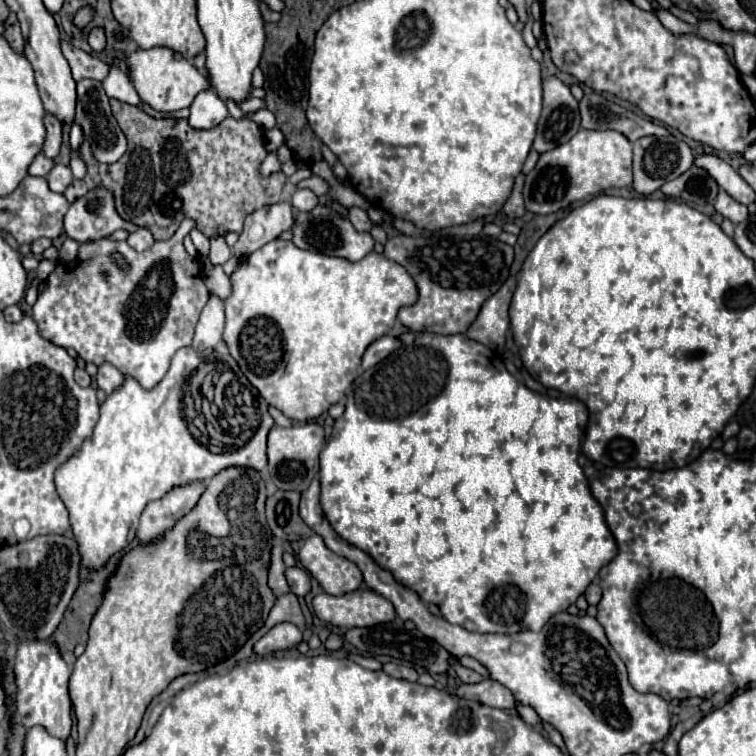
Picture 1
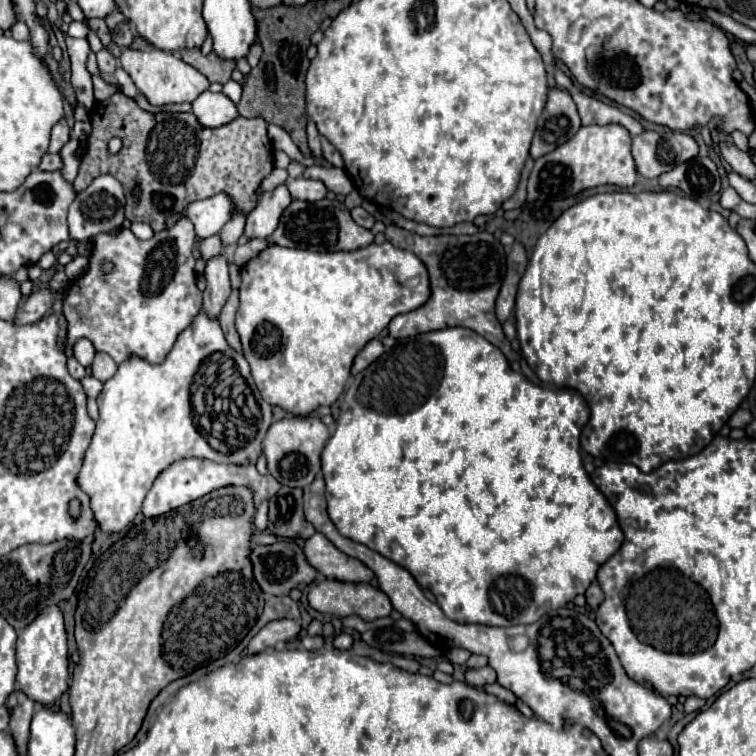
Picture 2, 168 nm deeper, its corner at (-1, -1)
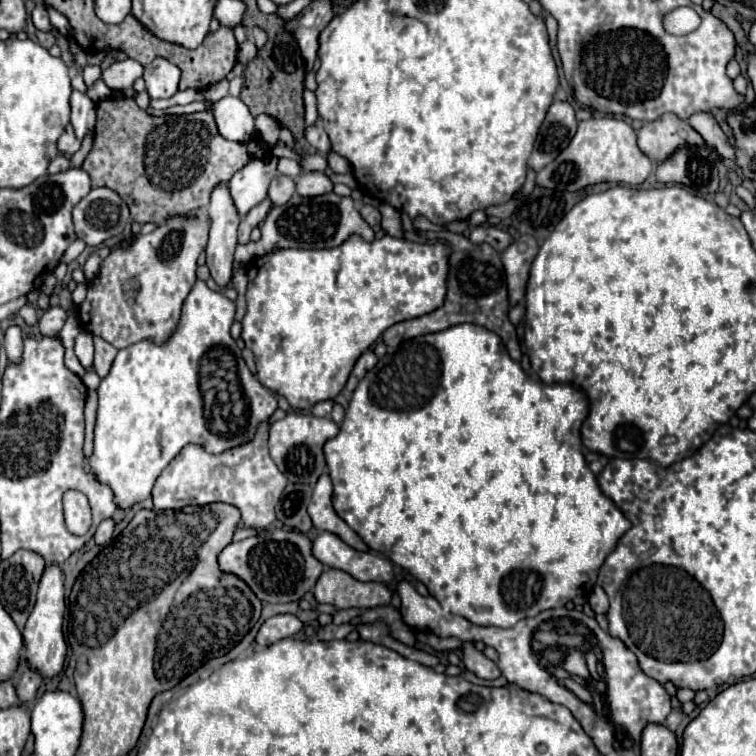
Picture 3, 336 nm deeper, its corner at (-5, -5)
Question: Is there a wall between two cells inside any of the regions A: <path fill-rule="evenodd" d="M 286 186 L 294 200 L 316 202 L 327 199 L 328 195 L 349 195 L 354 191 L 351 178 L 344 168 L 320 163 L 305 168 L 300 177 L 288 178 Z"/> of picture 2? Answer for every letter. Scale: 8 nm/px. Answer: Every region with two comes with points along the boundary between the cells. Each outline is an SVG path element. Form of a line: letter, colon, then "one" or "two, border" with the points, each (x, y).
A: two, border (301, 176), (318, 180), (329, 193)

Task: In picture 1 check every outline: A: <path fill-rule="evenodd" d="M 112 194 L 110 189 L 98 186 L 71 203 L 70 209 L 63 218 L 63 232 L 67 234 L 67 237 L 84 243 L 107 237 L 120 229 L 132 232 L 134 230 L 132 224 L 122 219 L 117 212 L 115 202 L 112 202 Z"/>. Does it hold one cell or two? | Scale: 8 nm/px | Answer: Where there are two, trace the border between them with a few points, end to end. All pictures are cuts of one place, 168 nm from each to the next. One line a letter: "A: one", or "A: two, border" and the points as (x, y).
A: one

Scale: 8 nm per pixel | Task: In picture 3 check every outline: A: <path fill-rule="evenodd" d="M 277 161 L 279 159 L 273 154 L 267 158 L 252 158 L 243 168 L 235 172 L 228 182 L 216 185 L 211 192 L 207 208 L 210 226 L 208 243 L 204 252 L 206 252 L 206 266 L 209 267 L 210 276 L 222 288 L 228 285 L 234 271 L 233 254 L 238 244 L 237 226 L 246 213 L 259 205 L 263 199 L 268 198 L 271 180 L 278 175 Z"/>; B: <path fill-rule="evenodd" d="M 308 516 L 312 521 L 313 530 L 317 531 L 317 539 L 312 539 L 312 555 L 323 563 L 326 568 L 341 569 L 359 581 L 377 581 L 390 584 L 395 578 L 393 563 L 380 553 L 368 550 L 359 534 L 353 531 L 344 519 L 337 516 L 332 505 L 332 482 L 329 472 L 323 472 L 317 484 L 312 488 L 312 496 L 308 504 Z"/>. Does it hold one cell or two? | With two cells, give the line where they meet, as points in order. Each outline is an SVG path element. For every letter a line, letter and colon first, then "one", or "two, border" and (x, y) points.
A: two, border (228, 182), (228, 191), (232, 203), (242, 217)
B: two, border (317, 532), (322, 530), (334, 532), (347, 544), (362, 551), (368, 550)

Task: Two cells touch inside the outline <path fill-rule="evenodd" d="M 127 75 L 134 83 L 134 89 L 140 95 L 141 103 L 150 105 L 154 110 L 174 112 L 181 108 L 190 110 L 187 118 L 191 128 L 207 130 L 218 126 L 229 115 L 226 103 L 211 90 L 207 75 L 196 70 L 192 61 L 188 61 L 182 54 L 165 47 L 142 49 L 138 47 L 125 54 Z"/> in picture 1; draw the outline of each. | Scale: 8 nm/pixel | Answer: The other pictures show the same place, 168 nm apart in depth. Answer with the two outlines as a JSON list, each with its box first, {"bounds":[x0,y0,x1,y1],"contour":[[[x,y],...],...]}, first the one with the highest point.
[{"bounds":[124,47,211,112],"contour":[[[138,47],[125,54],[124,62],[127,75],[134,83],[134,89],[140,95],[141,103],[148,104],[157,111],[174,112],[181,108],[188,108],[199,92],[211,89],[207,75],[201,74],[192,61],[188,61],[182,54],[170,48],[142,49]]]},{"bounds":[187,89,229,130],"contour":[[[211,89],[199,92],[189,110],[190,117],[187,120],[191,124],[191,128],[196,128],[196,130],[214,128],[229,115],[226,103]]]}]

